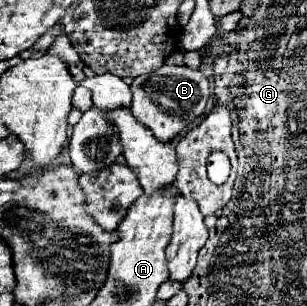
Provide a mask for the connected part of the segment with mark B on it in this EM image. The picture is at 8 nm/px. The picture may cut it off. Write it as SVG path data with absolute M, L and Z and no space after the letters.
M163 65L153 73L139 75L133 85L133 117L153 131L153 135L161 143L171 143L177 135L187 133L195 127L195 123L205 115L205 107L209 101L209 81L205 73L199 69Z

